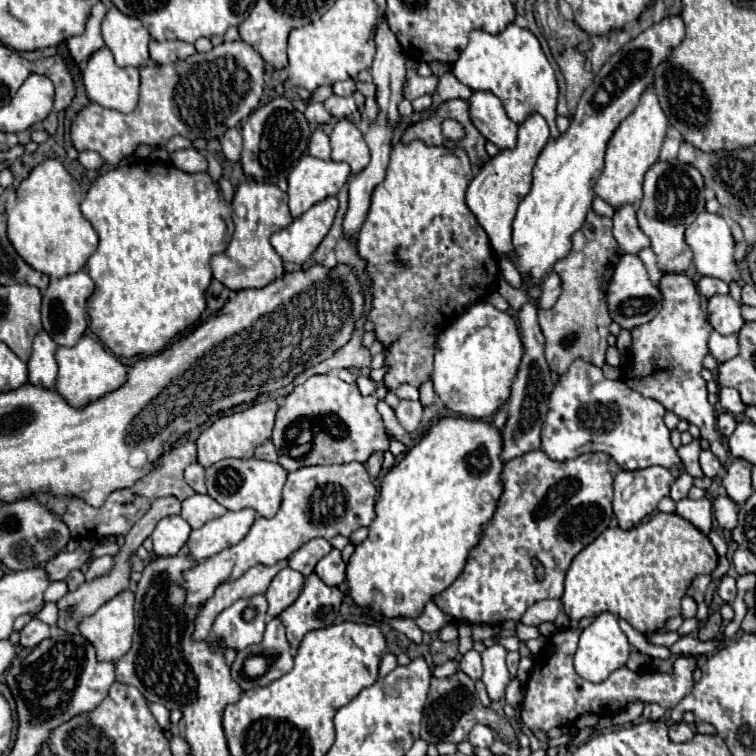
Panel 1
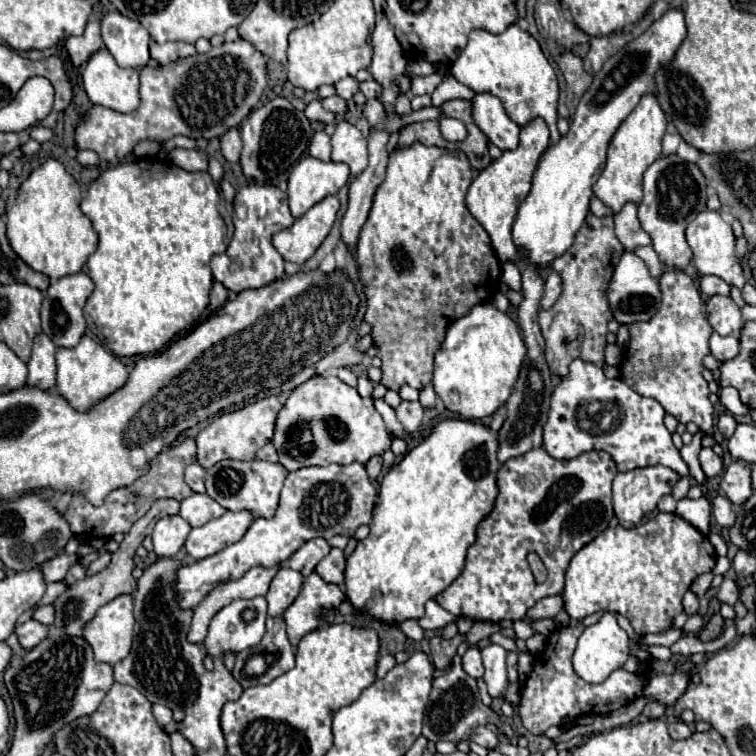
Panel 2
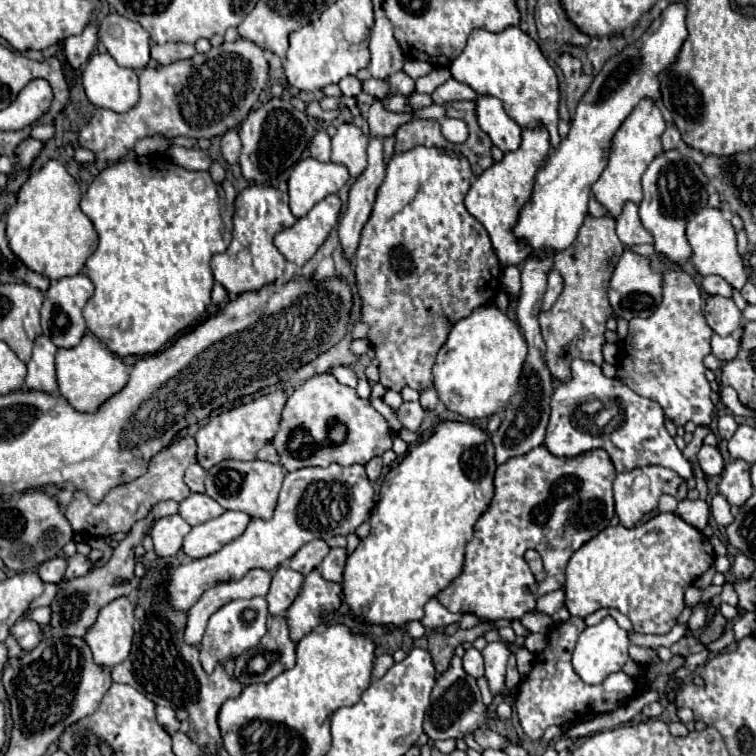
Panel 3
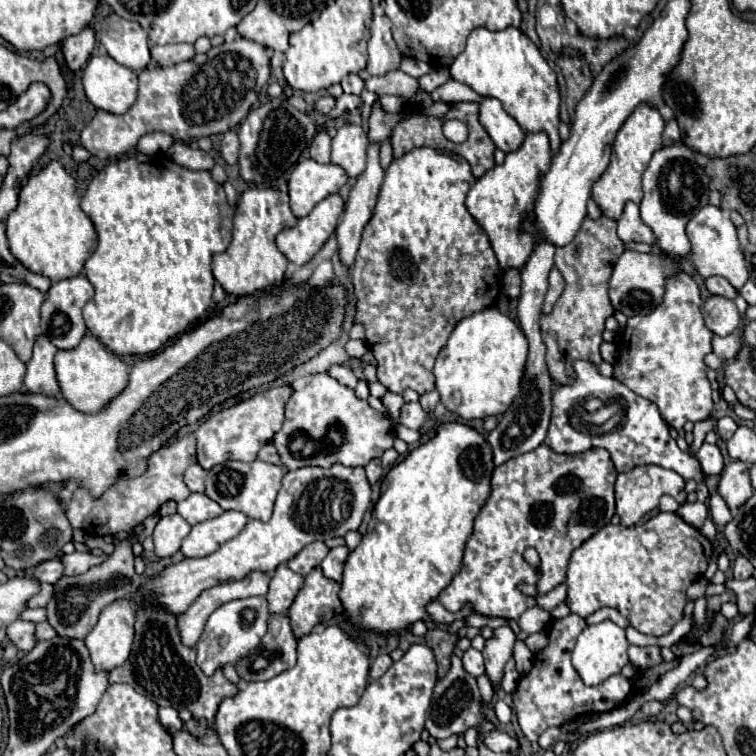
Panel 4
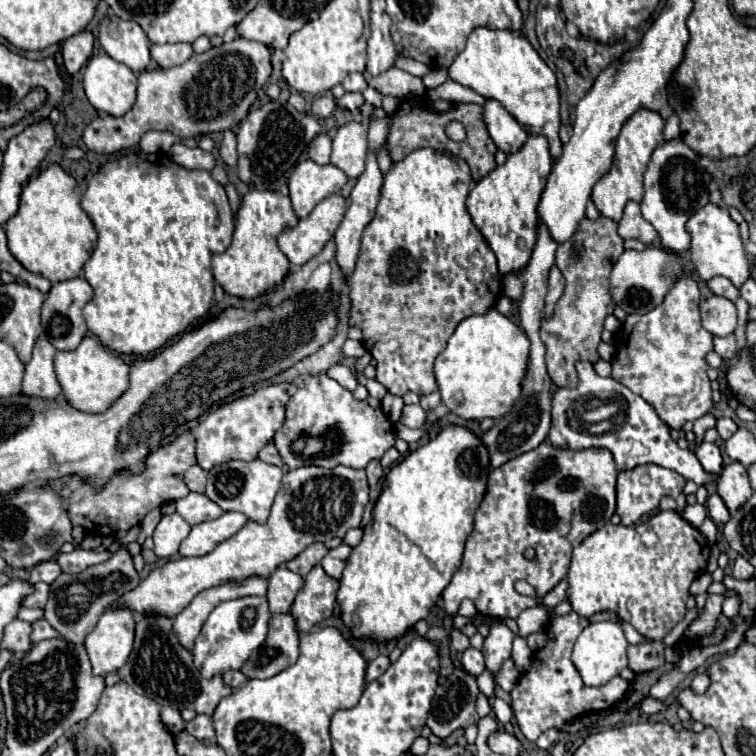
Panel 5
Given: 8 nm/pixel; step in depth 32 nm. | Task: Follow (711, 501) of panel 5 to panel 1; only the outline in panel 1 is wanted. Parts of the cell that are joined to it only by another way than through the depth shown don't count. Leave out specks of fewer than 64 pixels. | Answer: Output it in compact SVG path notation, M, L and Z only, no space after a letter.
M720 496L714 502L714 516L718 524L726 530L734 530L738 524L738 514L736 514L736 504L728 496Z

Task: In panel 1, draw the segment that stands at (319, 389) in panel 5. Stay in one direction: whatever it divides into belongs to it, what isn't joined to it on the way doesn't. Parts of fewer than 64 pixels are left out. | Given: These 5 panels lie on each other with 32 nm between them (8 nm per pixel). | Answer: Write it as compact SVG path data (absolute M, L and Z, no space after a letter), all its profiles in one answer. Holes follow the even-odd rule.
M318 374L308 378L304 384L296 386L284 400L284 404L276 412L276 424L272 432L272 442L276 444L280 464L288 470L294 472L304 466L314 466L314 464L348 464L348 462L366 462L372 452L388 450L390 438L384 430L382 416L376 410L376 396L362 396L356 384L346 384L334 374ZM304 420L312 428L314 438L312 438L312 448L304 454Z

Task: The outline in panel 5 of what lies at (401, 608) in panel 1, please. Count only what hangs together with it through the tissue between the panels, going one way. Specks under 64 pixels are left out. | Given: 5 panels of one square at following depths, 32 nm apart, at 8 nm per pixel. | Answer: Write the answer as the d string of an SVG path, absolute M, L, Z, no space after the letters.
M456 424L444 426L434 440L416 448L400 464L390 468L382 482L372 522L366 526L362 542L352 550L340 580L338 602L342 620L354 636L372 636L386 642L400 638L418 620L428 618L430 608L440 600L442 590L460 568L464 544L474 528L474 514L486 494L490 472L490 454L484 442L468 428Z

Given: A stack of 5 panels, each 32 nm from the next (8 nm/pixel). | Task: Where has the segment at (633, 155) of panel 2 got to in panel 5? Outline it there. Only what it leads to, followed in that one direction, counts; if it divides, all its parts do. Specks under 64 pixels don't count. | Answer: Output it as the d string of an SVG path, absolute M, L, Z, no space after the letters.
M638 108L622 126L618 138L616 138L616 148L614 148L614 164L608 170L606 176L602 176L592 190L592 200L596 208L602 212L602 216L618 222L622 216L622 210L630 198L642 198L644 188L642 188L642 176L644 168L648 166L650 154L654 152L656 146L664 142L662 136L664 130L664 120L658 112L648 110L648 108Z

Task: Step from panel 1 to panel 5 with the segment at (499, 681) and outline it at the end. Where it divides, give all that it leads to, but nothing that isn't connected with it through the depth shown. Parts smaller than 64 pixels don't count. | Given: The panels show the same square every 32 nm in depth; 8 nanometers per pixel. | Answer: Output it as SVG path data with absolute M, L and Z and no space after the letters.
M498 624L490 628L490 636L484 640L482 654L486 658L486 668L492 672L492 676L498 674L500 666L510 658L512 654L512 630L506 628L506 624Z

